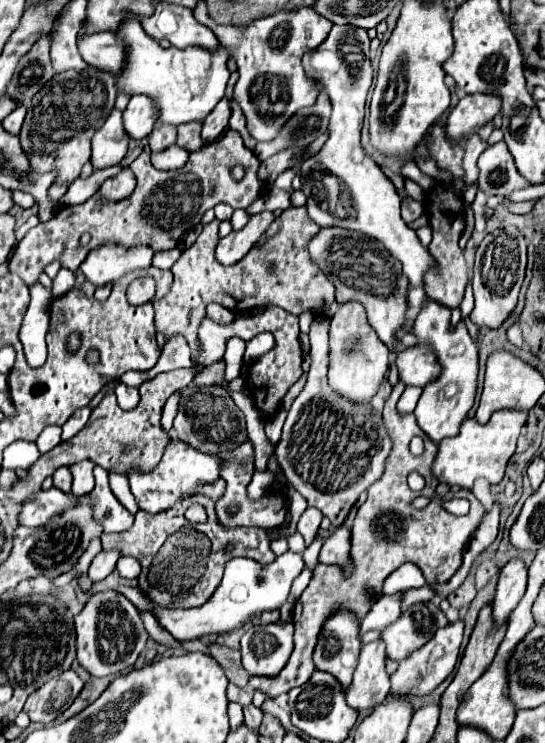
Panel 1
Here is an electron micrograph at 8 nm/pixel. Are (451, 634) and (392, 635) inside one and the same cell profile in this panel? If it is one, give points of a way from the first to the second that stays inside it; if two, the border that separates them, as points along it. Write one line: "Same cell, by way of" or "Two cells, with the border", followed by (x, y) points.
Two cells, with the border (399, 662), (412, 651), (416, 651), (416, 649), (426, 645), (430, 641), (431, 636), (434, 636), (436, 631), (446, 627), (449, 622)

